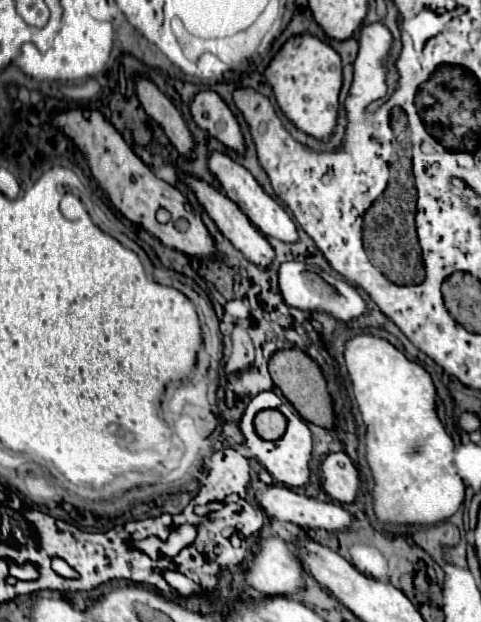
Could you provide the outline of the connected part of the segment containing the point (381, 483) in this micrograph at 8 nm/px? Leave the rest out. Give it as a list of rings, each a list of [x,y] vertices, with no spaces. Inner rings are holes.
[[[372,333],[352,335],[344,343],[344,363],[366,425],[366,461],[374,477],[372,501],[376,519],[392,525],[434,525],[452,517],[464,501],[464,483],[452,465],[454,441],[438,417],[438,391],[430,373],[420,363],[406,359],[388,339]]]

